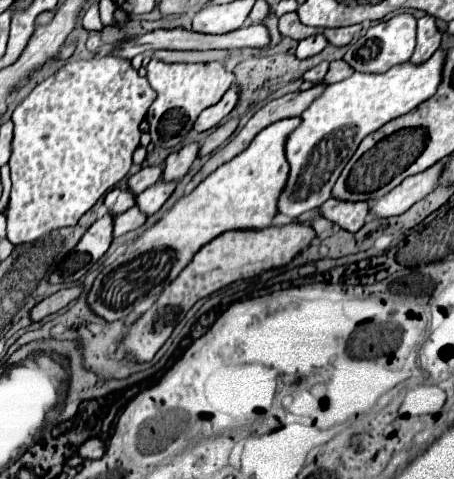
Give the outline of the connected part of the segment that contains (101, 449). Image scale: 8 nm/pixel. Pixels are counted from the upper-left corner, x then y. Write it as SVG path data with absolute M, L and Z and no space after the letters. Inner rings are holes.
M92 437L88 439L80 449L78 449L78 455L84 457L84 459L100 459L102 455L106 453L106 443L98 437Z

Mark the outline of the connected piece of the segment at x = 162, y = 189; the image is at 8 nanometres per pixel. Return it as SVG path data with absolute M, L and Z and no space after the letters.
M158 181L152 187L148 187L144 193L140 193L136 197L136 203L146 215L154 215L174 193L174 189L176 189L176 181Z

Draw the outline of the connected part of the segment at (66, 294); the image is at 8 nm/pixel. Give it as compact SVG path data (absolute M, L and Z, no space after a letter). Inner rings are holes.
M76 287L76 289L62 289L58 293L46 297L44 301L40 301L36 307L30 309L30 321L32 323L44 321L46 317L50 317L56 311L60 311L62 307L66 307L72 299L78 299L78 295L80 295L80 287Z

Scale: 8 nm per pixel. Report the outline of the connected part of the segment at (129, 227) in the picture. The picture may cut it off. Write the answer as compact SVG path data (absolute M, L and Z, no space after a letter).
M134 205L134 207L128 209L126 213L116 215L116 219L114 219L114 237L124 235L124 233L128 233L128 231L134 231L134 229L142 227L144 221L146 221L146 215Z

